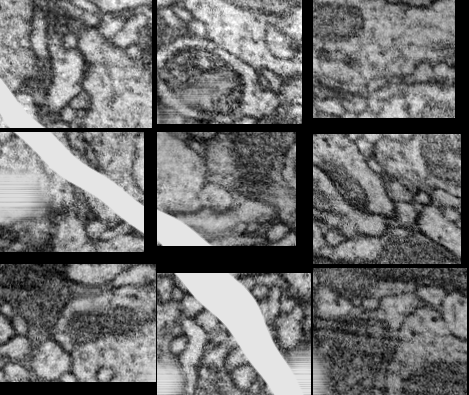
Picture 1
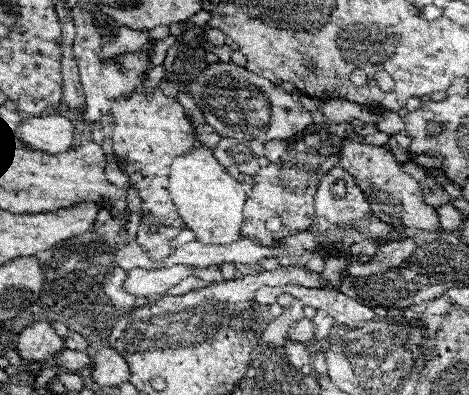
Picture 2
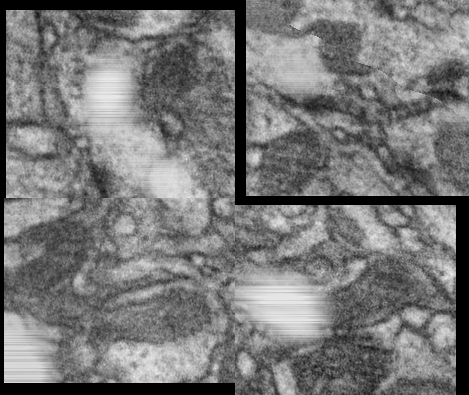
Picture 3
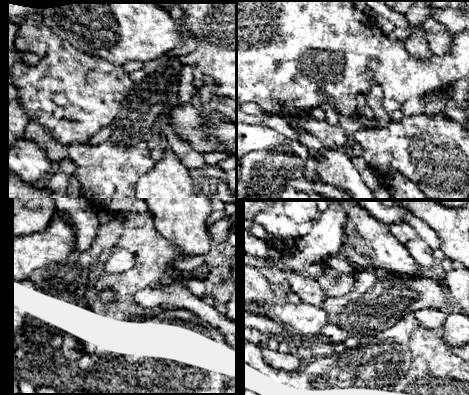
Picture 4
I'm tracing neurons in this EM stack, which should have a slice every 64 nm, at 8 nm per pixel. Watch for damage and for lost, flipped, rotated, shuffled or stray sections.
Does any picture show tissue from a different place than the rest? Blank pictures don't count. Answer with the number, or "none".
none

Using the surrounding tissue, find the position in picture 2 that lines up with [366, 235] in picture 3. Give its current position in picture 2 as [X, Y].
[413, 215]

